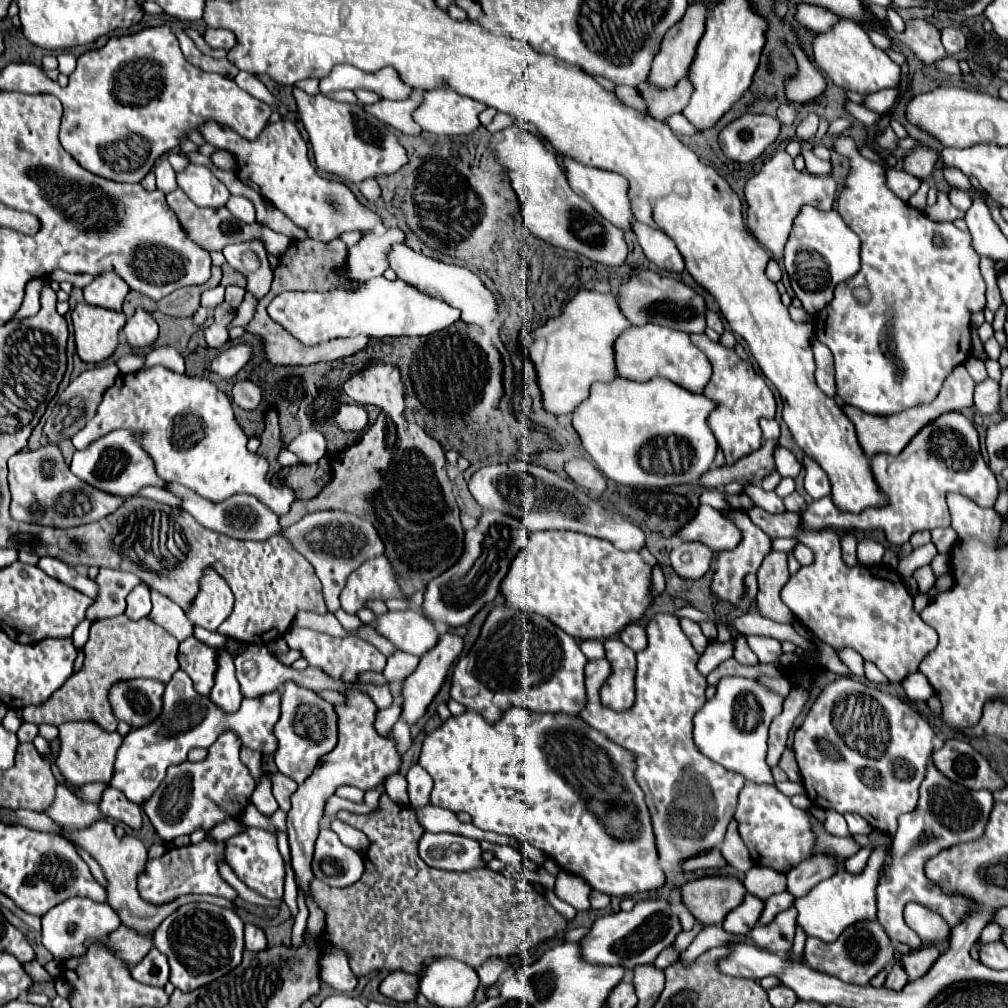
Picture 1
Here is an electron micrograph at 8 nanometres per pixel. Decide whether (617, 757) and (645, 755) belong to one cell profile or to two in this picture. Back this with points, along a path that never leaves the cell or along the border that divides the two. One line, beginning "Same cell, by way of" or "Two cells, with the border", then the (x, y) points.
Two cells, with the border (580, 715), (584, 722), (604, 733), (612, 742), (634, 752), (637, 766), (635, 777), (645, 796), (654, 835)

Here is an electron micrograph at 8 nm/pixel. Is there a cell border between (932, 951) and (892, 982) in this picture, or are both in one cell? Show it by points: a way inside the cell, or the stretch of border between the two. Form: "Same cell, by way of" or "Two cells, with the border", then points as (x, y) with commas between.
Two cells, with the border (898, 960), (901, 961), (901, 965), (904, 965), (905, 973), (908, 973), (909, 976), (909, 981)

